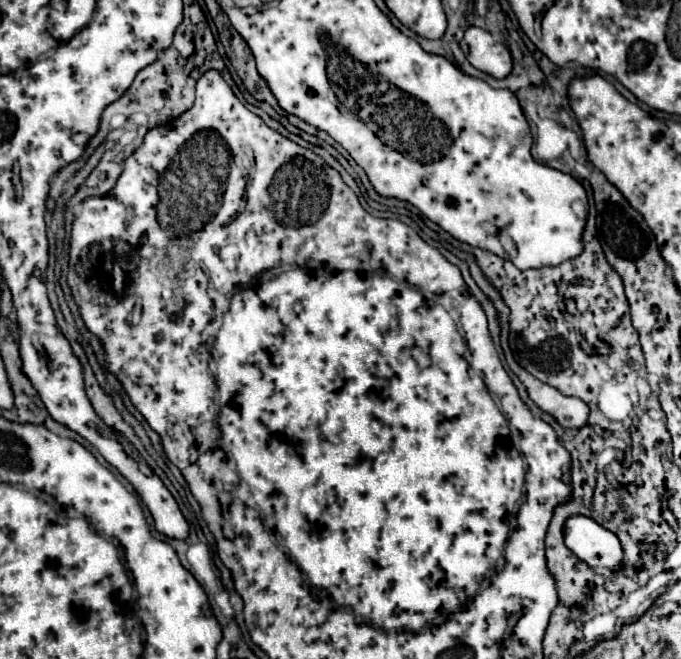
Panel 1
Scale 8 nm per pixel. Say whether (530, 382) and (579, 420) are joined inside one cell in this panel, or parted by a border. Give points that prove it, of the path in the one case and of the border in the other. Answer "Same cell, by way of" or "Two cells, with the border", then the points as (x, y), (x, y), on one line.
Same cell, by way of (577, 417)

